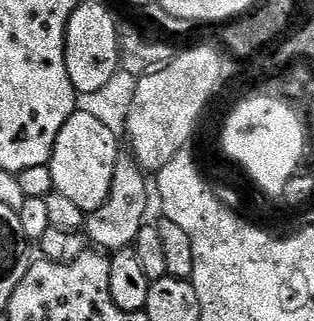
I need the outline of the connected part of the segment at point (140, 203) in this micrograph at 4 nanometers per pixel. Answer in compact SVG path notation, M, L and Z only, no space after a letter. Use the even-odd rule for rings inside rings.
M121 154L114 166L114 179L110 182L110 194L106 202L102 202L96 212L87 213L82 231L87 236L89 245L108 254L133 247L138 238L138 230L142 230L149 219L148 192L150 196L150 180L144 169L131 155Z

